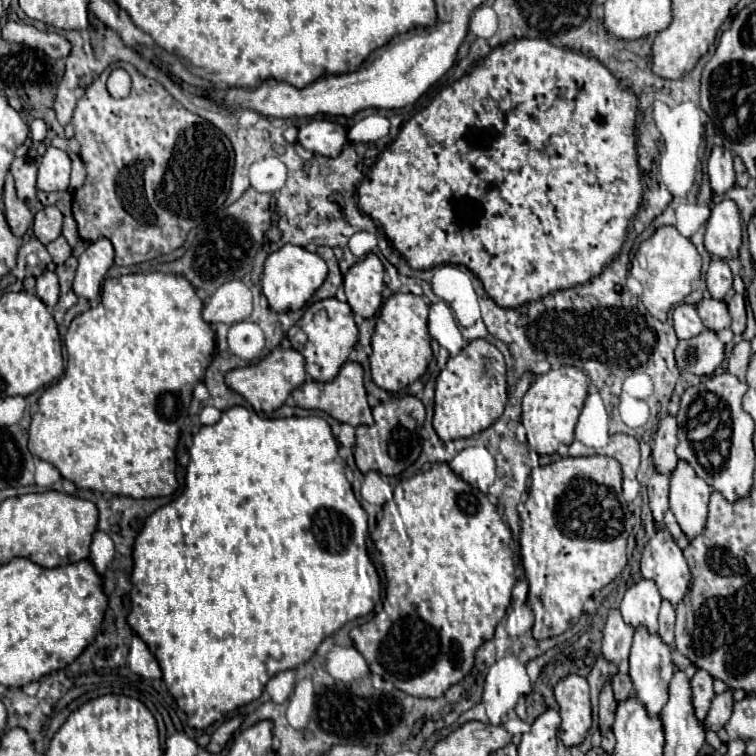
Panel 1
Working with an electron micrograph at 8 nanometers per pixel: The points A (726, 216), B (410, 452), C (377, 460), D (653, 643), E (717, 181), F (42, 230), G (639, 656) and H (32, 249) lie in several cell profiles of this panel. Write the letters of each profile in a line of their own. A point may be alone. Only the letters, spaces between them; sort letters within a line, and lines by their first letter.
A
B C
D G
E
F
H

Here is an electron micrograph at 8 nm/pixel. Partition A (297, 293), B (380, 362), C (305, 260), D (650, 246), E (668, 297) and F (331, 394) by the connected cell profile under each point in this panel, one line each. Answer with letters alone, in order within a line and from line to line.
A C
B
D E
F

